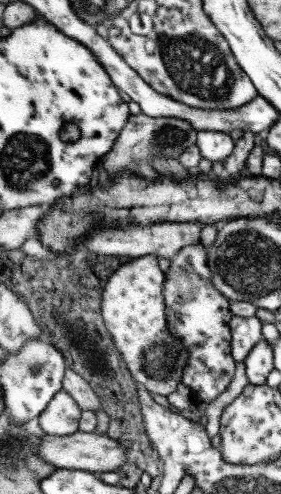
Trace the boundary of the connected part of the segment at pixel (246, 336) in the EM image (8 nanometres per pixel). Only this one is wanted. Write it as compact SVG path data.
M232 316L229 320L230 349L235 363L244 361L252 346L261 339L260 326L261 322L255 316Z

